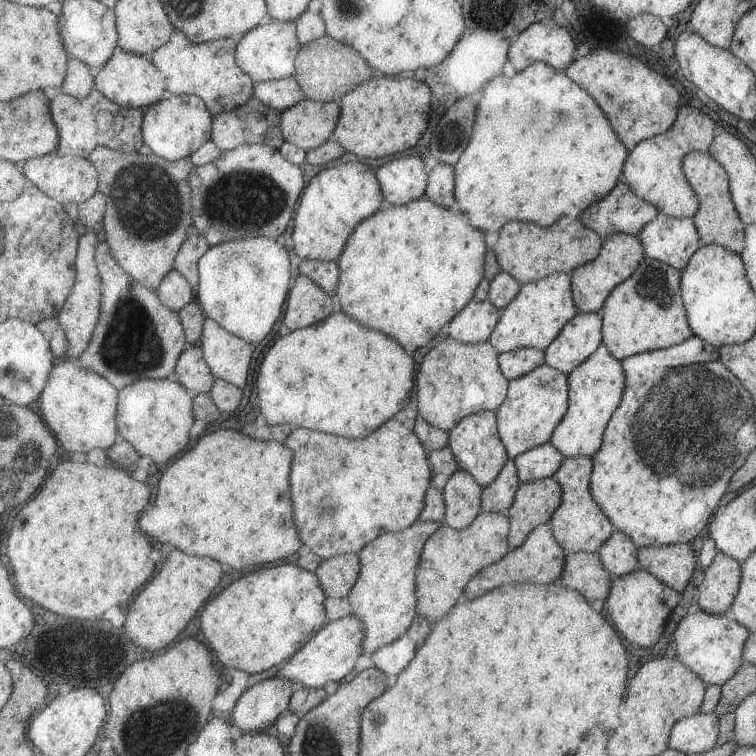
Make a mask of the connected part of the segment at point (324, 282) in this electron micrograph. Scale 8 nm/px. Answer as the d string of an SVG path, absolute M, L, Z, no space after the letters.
M303 259L298 266L300 274L307 275L320 284L330 295L337 296L340 286L341 270L338 261Z

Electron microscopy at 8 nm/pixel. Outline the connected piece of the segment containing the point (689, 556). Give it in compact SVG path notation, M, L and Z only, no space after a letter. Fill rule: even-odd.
M679 543L654 547L641 547L637 558L639 568L646 570L678 593L691 580L697 568L691 543Z

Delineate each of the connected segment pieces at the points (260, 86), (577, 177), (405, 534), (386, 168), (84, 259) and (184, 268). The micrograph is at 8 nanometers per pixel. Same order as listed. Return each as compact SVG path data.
M296 77L269 82L257 81L254 96L279 112L297 106L308 98Z
M537 61L524 71L518 71L514 77L509 78L501 75L490 80L484 86L481 95L479 95L473 140L465 151L465 156L461 156L460 162L455 165L456 197L463 212L469 215L471 224L485 232L495 232L495 230L500 232L505 224L511 220L527 220L527 222L537 223L542 227L551 227L555 222L559 222L563 216L571 216L573 220L579 218L590 204L605 198L608 192L621 181L628 151L595 100L585 92L584 88L581 88L581 85L577 84L577 81L574 81L566 72L557 70L553 65L545 61Z
M418 520L401 532L388 532L376 538L359 553L362 562L360 579L353 587L349 598L352 604L351 615L361 617L366 628L364 642L364 652L366 654L372 655L378 648L399 640L402 636L405 636L408 628L412 626L418 615L417 571L420 567L425 545L442 526L443 524L440 522Z
M399 158L376 169L387 205L406 205L423 199L429 186L429 173L421 158Z
M85 232L80 237L80 247L78 248L78 257L76 260L77 280L72 295L68 302L64 304L61 314L58 316L61 326L65 329L68 336L70 347L66 356L70 359L79 360L92 343L96 326L100 323L102 313L102 292L104 284L100 275L96 261L97 247L101 244L97 233Z
M193 231L189 238L185 239L180 254L177 255L176 269L189 280L194 289L200 287L200 268L198 264L201 257L205 256L211 247L206 236Z

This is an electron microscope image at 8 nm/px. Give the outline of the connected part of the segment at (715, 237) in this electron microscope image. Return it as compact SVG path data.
M688 152L682 158L682 169L689 186L698 198L697 212L692 216L701 245L718 244L738 255L744 247L744 224L732 203L725 169L708 152Z

